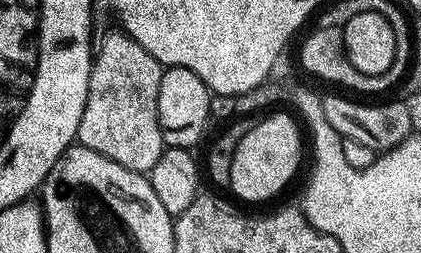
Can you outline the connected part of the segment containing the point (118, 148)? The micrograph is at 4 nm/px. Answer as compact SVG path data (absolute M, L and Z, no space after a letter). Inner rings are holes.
M124 31L109 33L96 46L87 103L75 138L76 144L91 147L115 163L147 175L167 148L159 127L159 83L163 66Z

